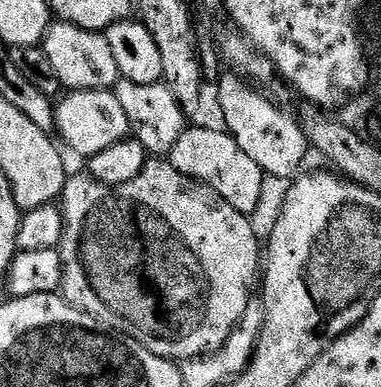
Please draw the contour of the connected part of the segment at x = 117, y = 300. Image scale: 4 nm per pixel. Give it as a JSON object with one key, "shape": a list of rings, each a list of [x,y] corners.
{"shape":[[[152,158],[141,169],[133,181],[125,181],[125,185],[116,187],[106,187],[103,183],[98,183],[89,173],[83,175],[72,174],[63,186],[61,196],[61,210],[63,212],[63,235],[59,239],[57,248],[59,257],[63,262],[63,281],[61,284],[61,294],[67,302],[77,309],[87,311],[91,314],[92,320],[106,325],[112,331],[118,331],[121,335],[127,335],[135,339],[149,353],[153,353],[162,359],[172,361],[195,360],[208,356],[225,347],[227,338],[231,332],[236,330],[240,324],[239,318],[247,309],[247,301],[251,297],[251,285],[257,279],[258,271],[261,267],[261,239],[255,236],[255,227],[252,220],[246,215],[242,215],[237,209],[233,209],[208,183],[199,183],[193,177],[185,177],[166,158]]]}

